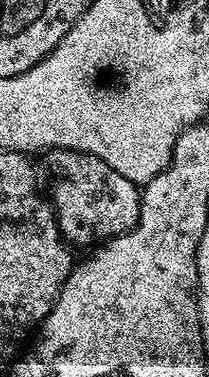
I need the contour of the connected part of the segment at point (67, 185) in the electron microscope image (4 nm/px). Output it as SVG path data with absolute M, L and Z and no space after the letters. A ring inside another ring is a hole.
M55 148L48 156L54 180L53 185L47 188L47 196L57 214L57 225L62 240L70 245L97 246L137 227L141 214L142 193L138 185L123 178L119 170L111 170L111 166L107 166L103 158L95 158L95 154Z

